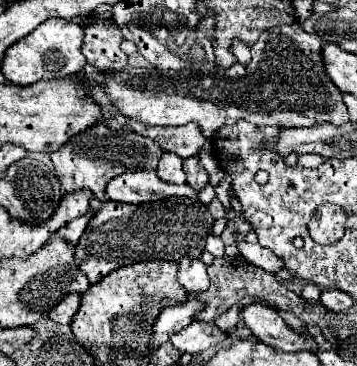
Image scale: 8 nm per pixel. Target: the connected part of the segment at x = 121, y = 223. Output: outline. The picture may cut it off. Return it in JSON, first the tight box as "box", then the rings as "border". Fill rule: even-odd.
{"box":[75,198,213,284],"border":[[[167,198],[163,202],[151,202],[147,206],[127,206],[109,200],[95,214],[91,226],[87,226],[87,230],[83,232],[75,254],[89,282],[95,284],[109,272],[135,262],[179,262],[183,256],[201,258],[205,240],[211,234],[211,226],[213,218],[207,206],[201,202],[191,202],[189,198]]]}

